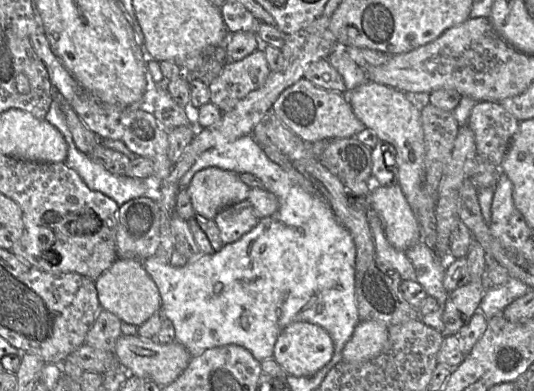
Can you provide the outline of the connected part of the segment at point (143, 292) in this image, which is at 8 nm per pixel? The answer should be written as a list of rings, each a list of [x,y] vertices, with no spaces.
[[[117,258],[95,282],[101,309],[112,312],[122,322],[138,327],[162,308],[159,290],[142,263],[143,260],[139,259]]]

